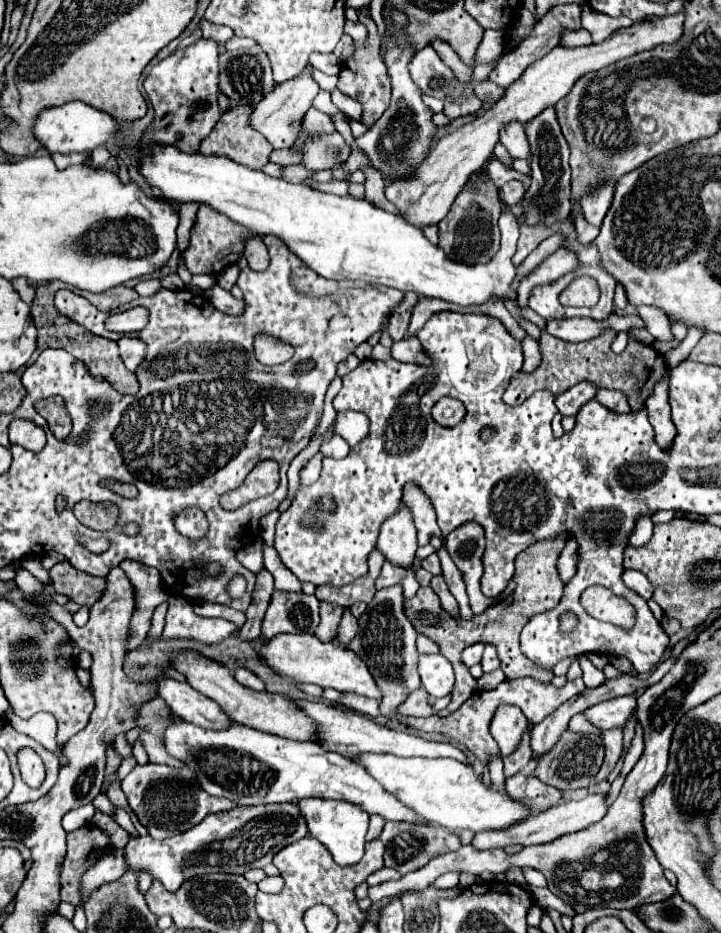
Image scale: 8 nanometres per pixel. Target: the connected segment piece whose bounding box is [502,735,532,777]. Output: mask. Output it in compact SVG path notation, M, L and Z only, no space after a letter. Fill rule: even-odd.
M524 735L524 743L520 743L520 747L512 753L512 755L508 755L508 757L504 757L502 761L504 761L504 777L510 777L510 775L516 775L520 769L524 769L528 763L530 763L530 759L532 759L532 749L528 747L528 735Z

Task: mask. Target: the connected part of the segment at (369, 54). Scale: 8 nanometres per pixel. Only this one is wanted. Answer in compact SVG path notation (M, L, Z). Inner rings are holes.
M358 15L358 19L368 27L368 41L366 43L356 43L356 53L342 63L338 89L344 91L346 95L358 99L364 105L362 123L372 125L372 123L376 123L380 119L380 115L390 105L390 79L388 79L388 71L384 67L384 61L380 59L380 53L378 53L380 35L376 31L376 23L372 19L368 19L368 17L362 17L362 15Z

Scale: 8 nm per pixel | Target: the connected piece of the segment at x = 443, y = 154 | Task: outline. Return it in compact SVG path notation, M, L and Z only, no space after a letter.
M680 11L676 15L666 15L660 19L650 19L644 23L634 23L628 29L620 29L612 33L604 43L588 45L588 47L556 47L536 63L532 63L522 77L512 83L506 93L492 103L484 115L478 115L476 121L464 125L462 129L446 135L436 143L436 147L428 153L428 157L412 171L412 175L394 181L386 187L386 199L398 209L398 215L406 219L408 223L424 229L428 225L440 223L446 213L450 211L454 199L462 191L466 179L470 173L478 171L494 153L496 143L500 141L500 131L512 123L528 123L528 119L536 117L544 107L556 103L562 99L570 89L572 83L576 83L578 75L584 75L588 71L598 71L600 67L608 67L610 63L616 63L628 55L640 53L644 49L652 49L662 43L676 43L684 33L684 19L686 13Z

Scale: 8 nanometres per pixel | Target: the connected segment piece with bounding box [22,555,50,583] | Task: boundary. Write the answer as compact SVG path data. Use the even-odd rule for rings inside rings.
M34 555L24 557L24 559L22 559L22 567L24 567L24 569L28 569L28 571L38 579L38 581L42 581L42 583L50 583L48 571L42 567L40 557L34 557Z

